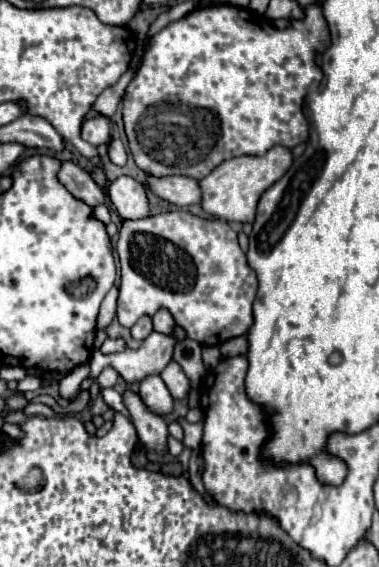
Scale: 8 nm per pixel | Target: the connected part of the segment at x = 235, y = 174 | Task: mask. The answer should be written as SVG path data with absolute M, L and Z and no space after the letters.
M273 146L263 156L237 156L225 160L199 182L203 192L203 200L201 200L203 210L227 222L253 222L259 196L289 170L291 162L293 156L285 146Z

